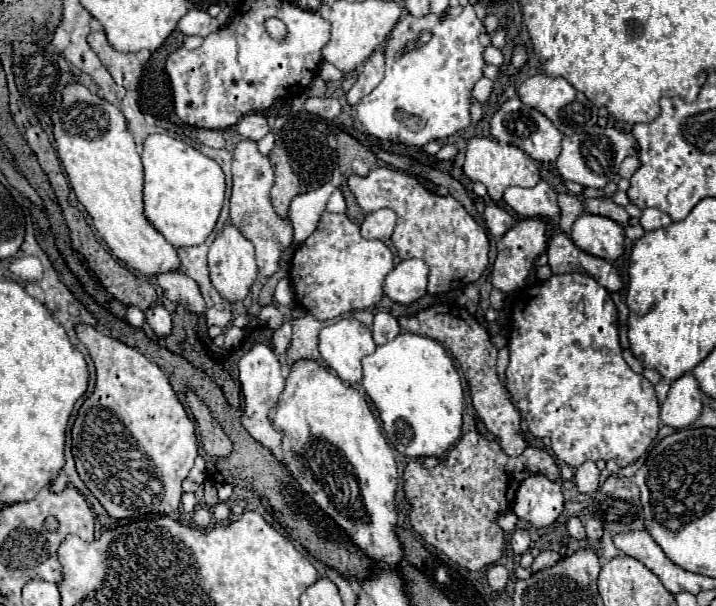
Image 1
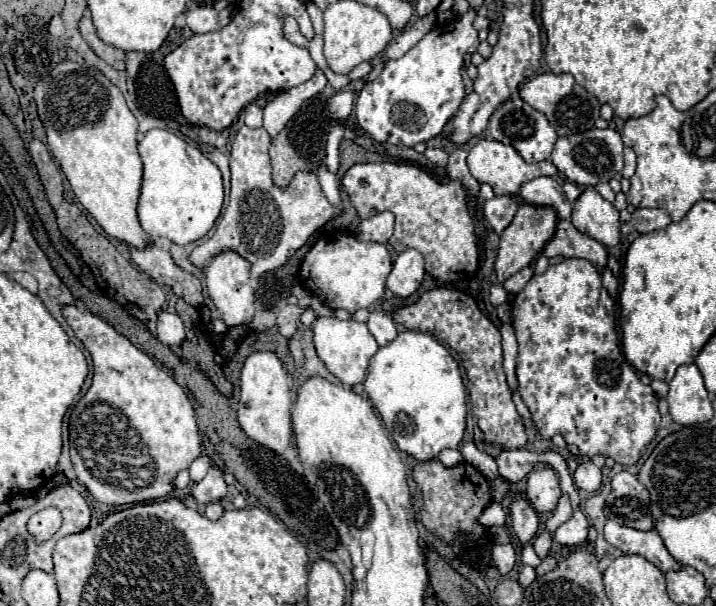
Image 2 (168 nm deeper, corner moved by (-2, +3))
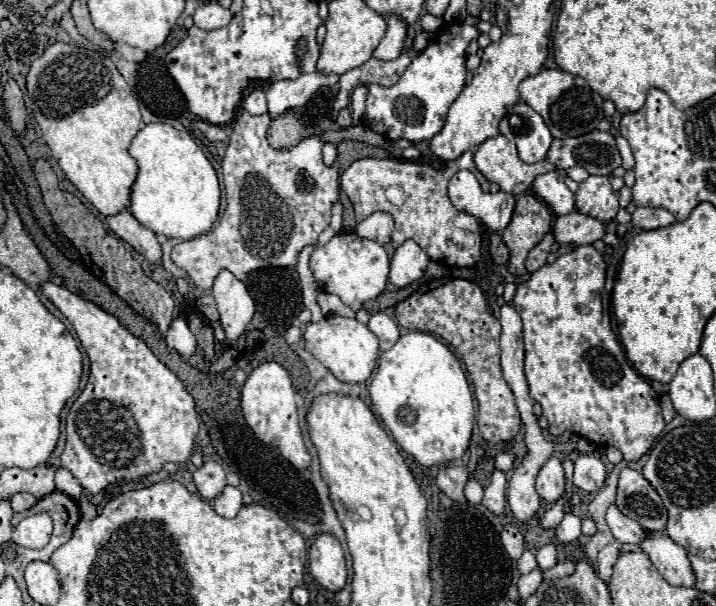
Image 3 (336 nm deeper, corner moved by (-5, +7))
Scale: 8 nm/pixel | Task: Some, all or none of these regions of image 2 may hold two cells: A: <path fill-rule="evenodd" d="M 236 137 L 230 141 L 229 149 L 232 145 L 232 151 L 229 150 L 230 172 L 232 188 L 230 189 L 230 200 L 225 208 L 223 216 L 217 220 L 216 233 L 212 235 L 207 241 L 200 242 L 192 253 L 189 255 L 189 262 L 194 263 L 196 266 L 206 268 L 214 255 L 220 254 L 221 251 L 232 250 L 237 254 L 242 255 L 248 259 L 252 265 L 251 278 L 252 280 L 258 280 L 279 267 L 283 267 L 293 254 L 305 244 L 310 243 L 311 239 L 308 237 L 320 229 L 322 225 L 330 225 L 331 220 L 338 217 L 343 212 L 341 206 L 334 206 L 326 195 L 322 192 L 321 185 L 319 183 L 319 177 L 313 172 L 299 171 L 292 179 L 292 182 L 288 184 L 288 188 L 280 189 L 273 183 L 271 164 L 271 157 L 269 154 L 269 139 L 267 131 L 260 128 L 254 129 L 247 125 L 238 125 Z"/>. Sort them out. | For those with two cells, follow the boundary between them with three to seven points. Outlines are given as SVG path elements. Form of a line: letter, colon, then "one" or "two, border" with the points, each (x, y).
A: one

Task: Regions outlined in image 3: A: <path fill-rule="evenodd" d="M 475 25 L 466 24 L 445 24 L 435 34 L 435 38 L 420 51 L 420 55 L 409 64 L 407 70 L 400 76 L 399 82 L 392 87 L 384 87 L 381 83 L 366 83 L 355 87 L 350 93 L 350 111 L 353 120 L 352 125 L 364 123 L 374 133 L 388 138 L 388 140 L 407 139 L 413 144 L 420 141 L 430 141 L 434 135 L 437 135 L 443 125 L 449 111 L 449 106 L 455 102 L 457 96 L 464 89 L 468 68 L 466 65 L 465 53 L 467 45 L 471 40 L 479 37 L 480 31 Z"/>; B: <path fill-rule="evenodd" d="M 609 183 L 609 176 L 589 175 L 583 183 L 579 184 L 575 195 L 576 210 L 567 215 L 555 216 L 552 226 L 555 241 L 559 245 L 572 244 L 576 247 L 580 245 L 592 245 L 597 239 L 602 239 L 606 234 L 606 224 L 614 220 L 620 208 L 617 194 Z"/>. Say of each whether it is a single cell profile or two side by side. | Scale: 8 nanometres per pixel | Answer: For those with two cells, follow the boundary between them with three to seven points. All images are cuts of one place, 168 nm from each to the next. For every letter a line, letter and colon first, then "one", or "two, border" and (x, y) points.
A: two, border (368, 83), (362, 118), (363, 122)
B: two, border (576, 210), (578, 209), (584, 214), (594, 216), (605, 224)

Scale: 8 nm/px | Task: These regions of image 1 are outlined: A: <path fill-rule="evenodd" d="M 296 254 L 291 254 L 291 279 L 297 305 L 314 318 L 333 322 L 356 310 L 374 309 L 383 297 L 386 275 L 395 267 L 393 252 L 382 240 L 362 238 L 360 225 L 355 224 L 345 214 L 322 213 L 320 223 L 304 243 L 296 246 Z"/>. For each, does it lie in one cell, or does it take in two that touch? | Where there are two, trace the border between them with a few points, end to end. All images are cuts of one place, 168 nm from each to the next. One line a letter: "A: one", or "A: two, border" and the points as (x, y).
A: one

